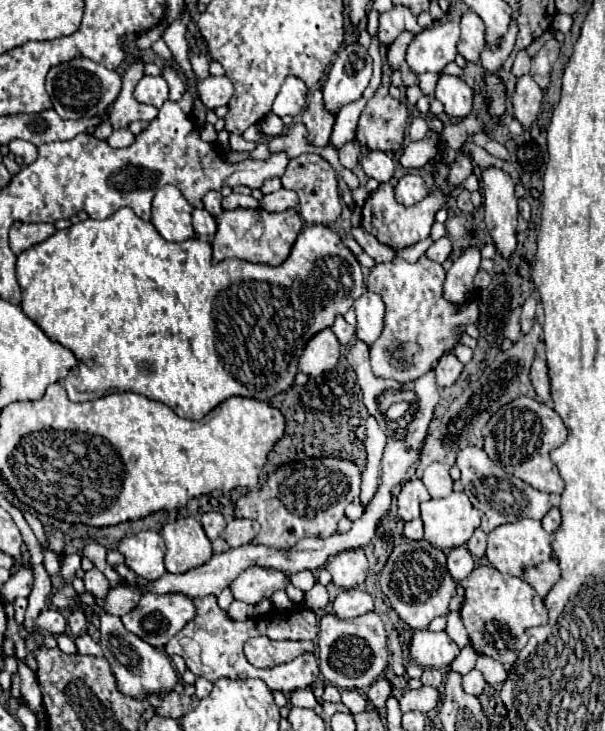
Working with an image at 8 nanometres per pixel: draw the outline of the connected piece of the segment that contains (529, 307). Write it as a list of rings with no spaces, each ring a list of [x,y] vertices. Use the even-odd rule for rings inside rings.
[[[534,297],[526,299],[526,303],[522,305],[522,333],[528,333],[532,329],[536,319],[536,307],[538,307],[538,301]]]

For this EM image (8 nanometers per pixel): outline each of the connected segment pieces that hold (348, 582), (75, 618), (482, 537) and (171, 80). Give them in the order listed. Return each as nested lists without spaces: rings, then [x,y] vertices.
[[[354,549],[354,551],[344,551],[338,553],[336,557],[332,557],[326,565],[326,569],[332,575],[332,583],[336,587],[344,587],[344,589],[352,589],[364,583],[366,575],[368,575],[368,561],[362,549]]]
[[[76,609],[76,611],[72,611],[72,613],[68,615],[68,627],[70,627],[70,631],[72,631],[74,637],[86,633],[88,621],[86,621],[86,617],[84,617],[84,613],[82,613],[80,609]]]
[[[476,529],[466,545],[474,557],[482,557],[486,553],[486,533],[482,529]]]
[[[170,73],[168,75],[168,87],[170,87],[170,95],[168,101],[180,101],[180,97],[184,97],[184,81],[178,73]]]

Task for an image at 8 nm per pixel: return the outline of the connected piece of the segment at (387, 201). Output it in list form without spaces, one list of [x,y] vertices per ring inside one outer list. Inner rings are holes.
[[[372,191],[362,207],[362,229],[374,235],[380,243],[392,247],[394,251],[400,251],[430,235],[434,215],[444,205],[444,201],[446,201],[446,195],[438,191],[438,193],[430,193],[430,197],[422,199],[420,203],[414,203],[412,207],[404,207],[394,199],[394,191]]]

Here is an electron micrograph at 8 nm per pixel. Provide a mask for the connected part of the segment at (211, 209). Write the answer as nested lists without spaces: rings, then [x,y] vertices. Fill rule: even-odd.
[[[208,191],[202,199],[202,209],[206,209],[210,215],[220,215],[222,213],[222,207],[220,207],[220,201],[222,201],[222,195],[218,191]]]

